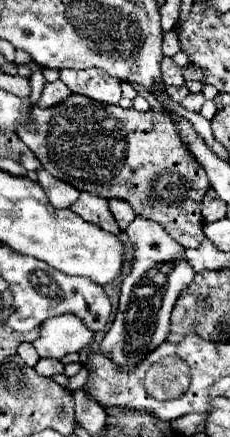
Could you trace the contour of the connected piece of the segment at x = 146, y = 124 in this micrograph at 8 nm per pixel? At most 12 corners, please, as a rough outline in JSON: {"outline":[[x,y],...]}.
{"outline":[[71,94],[17,136],[43,168],[199,248],[203,166],[167,112]]}

